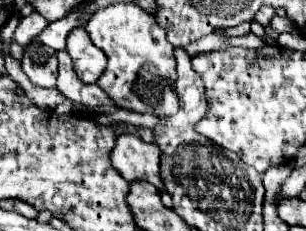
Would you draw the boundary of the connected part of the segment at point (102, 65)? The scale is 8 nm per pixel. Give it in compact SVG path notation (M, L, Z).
M78 27L78 31L72 31L68 35L66 51L74 61L74 71L78 79L84 83L96 83L106 69L106 55L92 43L86 29Z

